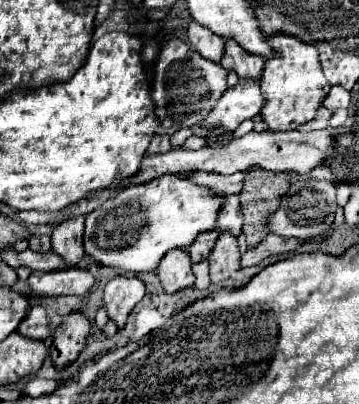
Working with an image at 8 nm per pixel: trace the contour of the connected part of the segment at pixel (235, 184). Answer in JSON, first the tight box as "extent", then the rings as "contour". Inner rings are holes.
{"extent":[186,173,246,197],"contour":[[[190,173],[186,175],[190,181],[194,179],[196,183],[200,185],[206,185],[210,189],[214,189],[218,195],[226,197],[226,195],[232,195],[232,193],[240,193],[242,191],[242,185],[246,181],[246,173],[234,173],[234,175],[214,175],[214,173]]]}

